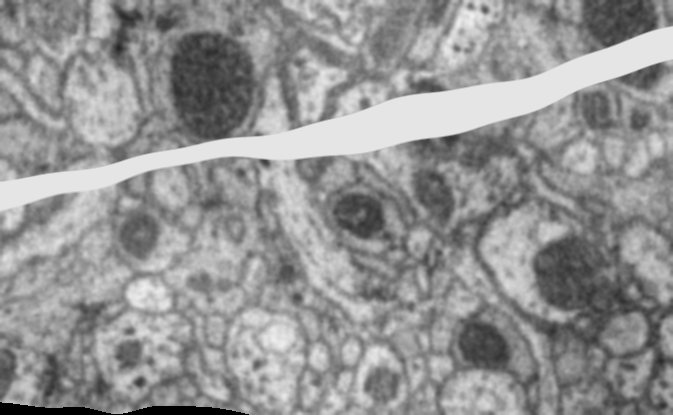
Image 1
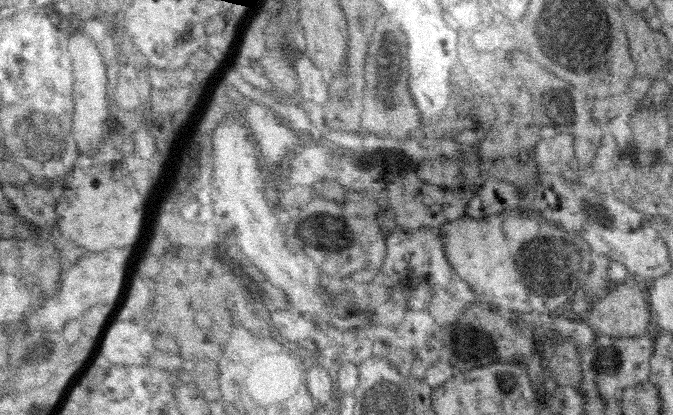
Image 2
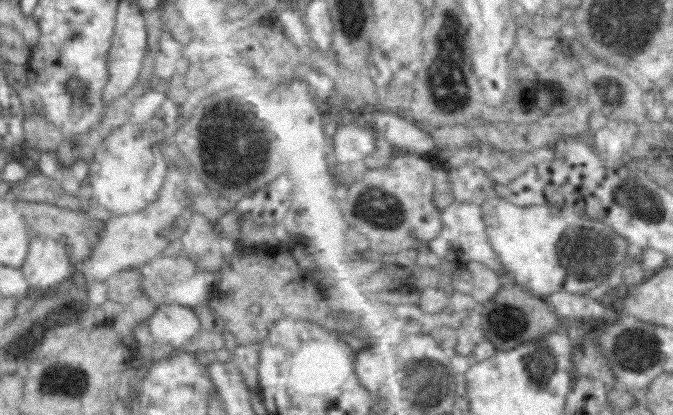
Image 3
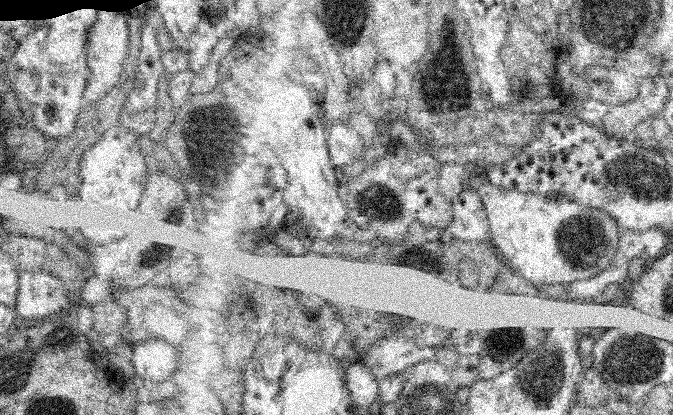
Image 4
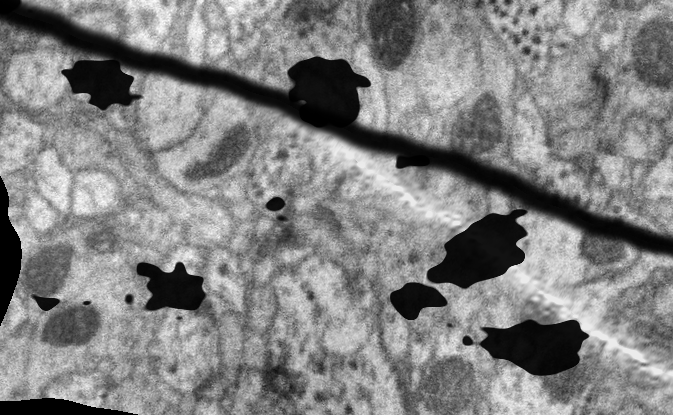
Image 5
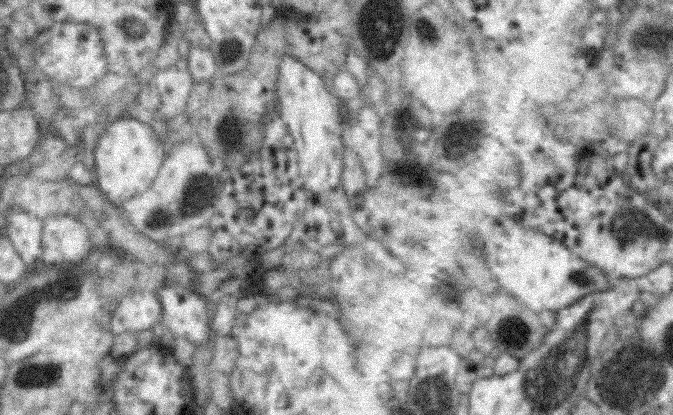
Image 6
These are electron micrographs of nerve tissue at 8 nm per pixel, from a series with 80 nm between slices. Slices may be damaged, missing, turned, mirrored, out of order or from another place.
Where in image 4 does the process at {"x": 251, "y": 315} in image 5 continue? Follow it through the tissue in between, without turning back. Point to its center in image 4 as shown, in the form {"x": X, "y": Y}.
{"x": 229, "y": 385}

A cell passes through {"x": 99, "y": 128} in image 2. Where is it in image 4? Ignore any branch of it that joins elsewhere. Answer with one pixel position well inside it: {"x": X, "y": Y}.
{"x": 109, "y": 39}

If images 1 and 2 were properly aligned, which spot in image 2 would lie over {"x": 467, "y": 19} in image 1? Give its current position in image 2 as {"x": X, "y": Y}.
{"x": 424, "y": 63}

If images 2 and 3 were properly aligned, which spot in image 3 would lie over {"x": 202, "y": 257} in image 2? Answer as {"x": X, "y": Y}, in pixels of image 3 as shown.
{"x": 271, "y": 253}

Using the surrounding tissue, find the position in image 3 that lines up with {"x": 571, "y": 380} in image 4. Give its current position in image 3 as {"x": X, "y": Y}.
{"x": 567, "y": 366}

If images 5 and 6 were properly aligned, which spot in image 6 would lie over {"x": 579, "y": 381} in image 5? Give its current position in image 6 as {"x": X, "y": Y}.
{"x": 560, "y": 397}

